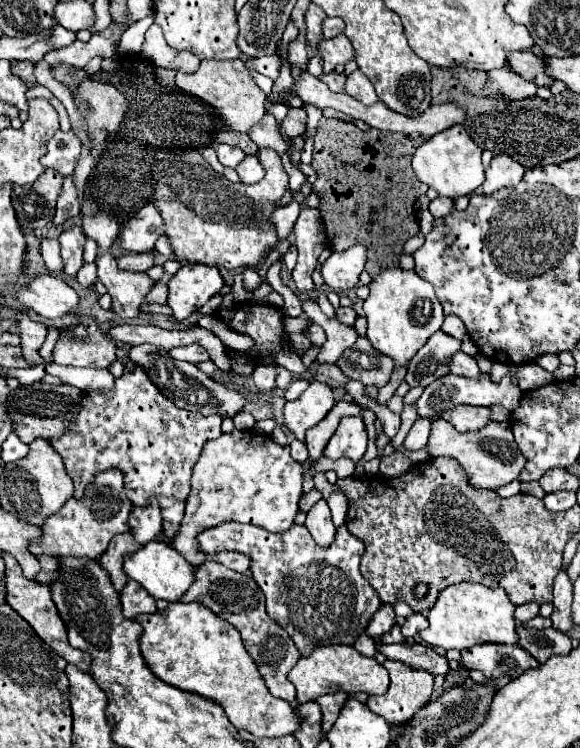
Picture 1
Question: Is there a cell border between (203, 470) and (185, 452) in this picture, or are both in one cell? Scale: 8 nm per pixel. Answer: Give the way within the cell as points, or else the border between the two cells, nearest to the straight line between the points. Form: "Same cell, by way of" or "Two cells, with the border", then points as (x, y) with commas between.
Two cells, with the border (171, 543), (176, 533), (178, 533), (184, 518), (185, 502), (191, 489), (192, 469), (200, 458), (204, 445), (208, 441), (221, 437), (223, 433)

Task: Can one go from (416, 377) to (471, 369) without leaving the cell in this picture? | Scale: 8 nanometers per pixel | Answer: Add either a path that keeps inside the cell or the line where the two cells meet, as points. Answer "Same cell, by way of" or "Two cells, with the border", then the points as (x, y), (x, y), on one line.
Two cells, with the border (450, 372), (449, 362), (451, 361), (452, 355), (454, 353), (460, 352), (461, 350)

